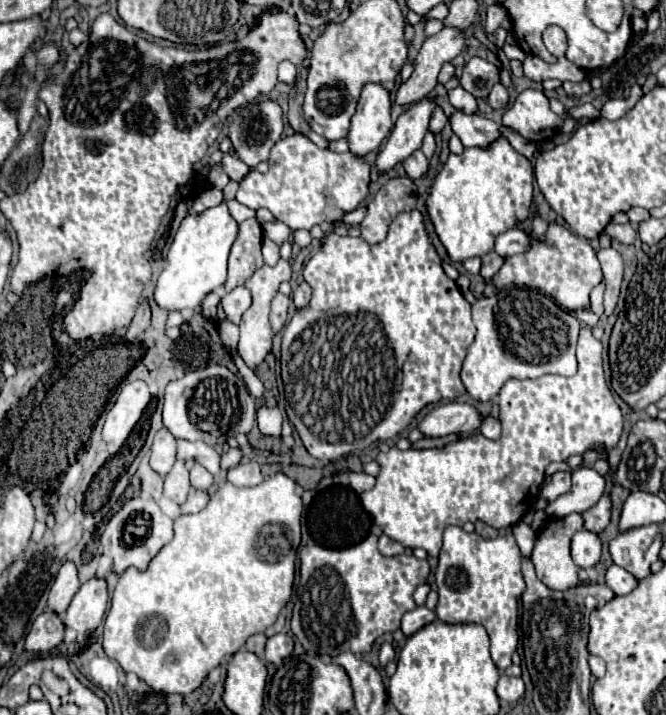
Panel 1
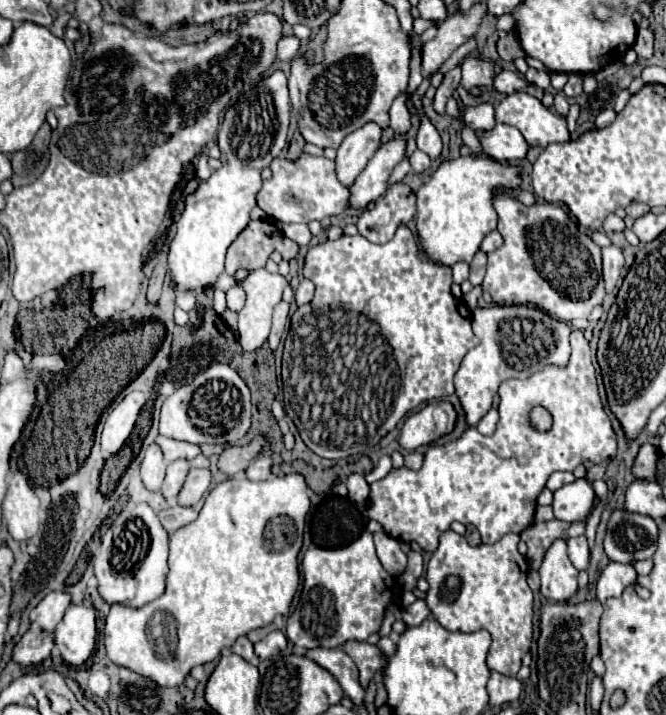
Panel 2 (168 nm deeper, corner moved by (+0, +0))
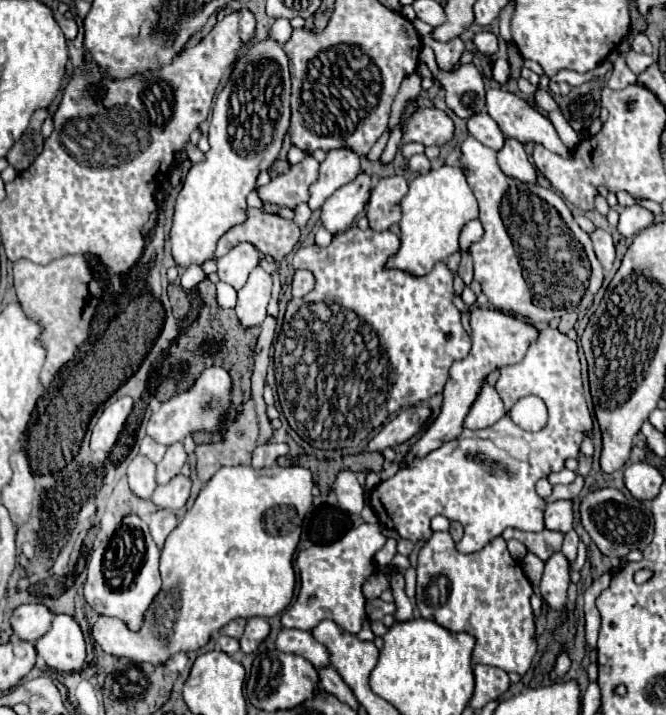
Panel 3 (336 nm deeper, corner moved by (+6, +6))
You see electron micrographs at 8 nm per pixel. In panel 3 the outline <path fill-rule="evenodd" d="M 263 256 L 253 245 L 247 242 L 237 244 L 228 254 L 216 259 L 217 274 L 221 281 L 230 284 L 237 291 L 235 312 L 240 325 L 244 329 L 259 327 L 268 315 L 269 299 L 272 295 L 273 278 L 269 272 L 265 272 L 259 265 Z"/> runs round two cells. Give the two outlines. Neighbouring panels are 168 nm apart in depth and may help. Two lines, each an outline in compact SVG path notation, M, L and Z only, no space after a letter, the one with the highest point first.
M247 242L237 244L228 254L216 259L217 274L221 281L230 284L235 291L247 283L248 276L259 266L263 256L253 245Z
M260 265L256 266L249 274L247 283L241 287L241 290L237 291L236 306L234 310L242 328L249 329L259 327L260 324L265 321L265 317L268 315L267 304L269 304L269 299L272 295L273 278L271 277L271 274L265 272Z

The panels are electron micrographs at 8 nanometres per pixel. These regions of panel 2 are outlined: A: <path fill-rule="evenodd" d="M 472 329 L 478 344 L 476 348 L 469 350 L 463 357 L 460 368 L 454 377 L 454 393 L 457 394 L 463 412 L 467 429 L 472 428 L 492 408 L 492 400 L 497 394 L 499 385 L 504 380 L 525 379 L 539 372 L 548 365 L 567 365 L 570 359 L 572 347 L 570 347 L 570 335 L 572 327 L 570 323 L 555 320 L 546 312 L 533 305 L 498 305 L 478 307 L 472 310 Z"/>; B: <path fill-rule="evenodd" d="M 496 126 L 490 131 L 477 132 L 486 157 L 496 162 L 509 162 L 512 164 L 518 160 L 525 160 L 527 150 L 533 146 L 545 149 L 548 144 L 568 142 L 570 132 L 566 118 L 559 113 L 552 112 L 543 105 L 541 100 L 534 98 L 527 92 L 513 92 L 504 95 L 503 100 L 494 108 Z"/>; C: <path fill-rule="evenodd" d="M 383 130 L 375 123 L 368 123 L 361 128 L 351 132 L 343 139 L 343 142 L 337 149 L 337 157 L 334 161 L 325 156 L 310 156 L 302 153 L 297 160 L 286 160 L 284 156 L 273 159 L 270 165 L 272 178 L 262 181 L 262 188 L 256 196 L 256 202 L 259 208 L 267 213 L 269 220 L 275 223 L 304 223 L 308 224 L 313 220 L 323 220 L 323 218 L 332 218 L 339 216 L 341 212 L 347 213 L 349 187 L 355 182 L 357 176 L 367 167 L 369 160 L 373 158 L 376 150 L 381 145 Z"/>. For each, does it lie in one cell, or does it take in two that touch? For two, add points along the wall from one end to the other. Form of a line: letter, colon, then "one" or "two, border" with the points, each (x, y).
A: one
B: two, border (496, 123), (506, 123), (516, 127), (530, 146)
C: two, border (334, 161), (336, 179), (348, 187)

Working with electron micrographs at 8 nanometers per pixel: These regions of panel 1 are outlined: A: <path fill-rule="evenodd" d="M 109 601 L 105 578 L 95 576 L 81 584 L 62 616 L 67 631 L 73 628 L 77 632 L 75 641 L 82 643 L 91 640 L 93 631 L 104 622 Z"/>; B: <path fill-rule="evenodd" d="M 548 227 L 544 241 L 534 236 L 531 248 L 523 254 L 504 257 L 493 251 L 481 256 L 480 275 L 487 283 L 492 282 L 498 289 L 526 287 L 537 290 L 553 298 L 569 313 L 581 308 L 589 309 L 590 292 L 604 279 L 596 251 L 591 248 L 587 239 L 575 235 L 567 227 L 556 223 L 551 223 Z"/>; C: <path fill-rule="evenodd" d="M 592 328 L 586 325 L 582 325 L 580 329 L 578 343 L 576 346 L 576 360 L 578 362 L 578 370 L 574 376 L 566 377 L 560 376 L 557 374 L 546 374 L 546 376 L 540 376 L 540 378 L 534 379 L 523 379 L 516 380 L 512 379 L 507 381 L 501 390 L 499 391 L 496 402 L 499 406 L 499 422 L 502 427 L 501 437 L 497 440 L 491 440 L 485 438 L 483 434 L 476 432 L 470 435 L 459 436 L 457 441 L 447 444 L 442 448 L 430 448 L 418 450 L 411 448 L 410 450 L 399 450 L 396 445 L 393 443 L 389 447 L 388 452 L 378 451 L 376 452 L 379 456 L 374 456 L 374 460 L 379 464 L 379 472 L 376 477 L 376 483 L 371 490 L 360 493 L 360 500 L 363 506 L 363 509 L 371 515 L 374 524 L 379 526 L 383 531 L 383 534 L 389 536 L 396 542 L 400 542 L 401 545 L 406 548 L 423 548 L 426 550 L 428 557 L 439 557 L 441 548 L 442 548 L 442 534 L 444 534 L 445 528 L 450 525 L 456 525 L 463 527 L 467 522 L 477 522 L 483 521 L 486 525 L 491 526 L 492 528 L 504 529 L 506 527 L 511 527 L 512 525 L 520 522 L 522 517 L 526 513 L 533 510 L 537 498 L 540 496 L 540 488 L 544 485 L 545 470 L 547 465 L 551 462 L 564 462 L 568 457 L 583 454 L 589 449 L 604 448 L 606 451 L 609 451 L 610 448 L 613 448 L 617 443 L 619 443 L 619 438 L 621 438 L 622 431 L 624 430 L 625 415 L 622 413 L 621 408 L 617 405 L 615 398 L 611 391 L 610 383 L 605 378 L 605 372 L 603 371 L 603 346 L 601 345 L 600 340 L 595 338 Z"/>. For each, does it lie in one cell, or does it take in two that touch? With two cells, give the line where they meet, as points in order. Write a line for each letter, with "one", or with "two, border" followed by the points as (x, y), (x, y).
A: one
B: two, border (505, 257), (502, 265), (492, 276), (491, 281)
C: one

